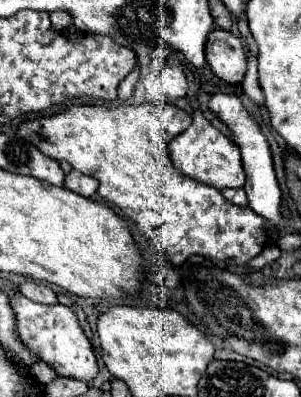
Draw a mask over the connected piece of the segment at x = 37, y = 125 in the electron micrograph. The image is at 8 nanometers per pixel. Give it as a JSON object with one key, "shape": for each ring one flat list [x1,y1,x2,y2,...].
{"shape":[[139,104,139,106,71,106,67,112,29,120,19,126,17,136,35,144,43,154,69,162,75,170,99,180,99,196,123,210,123,214,137,224,137,228,153,242,159,256,167,256,173,266,183,264,189,256,201,254,217,258,225,264,245,264,255,258,267,244,265,218,251,208,229,204,223,194,199,180,181,174,169,154,169,142,189,128,193,116,173,104]]}

